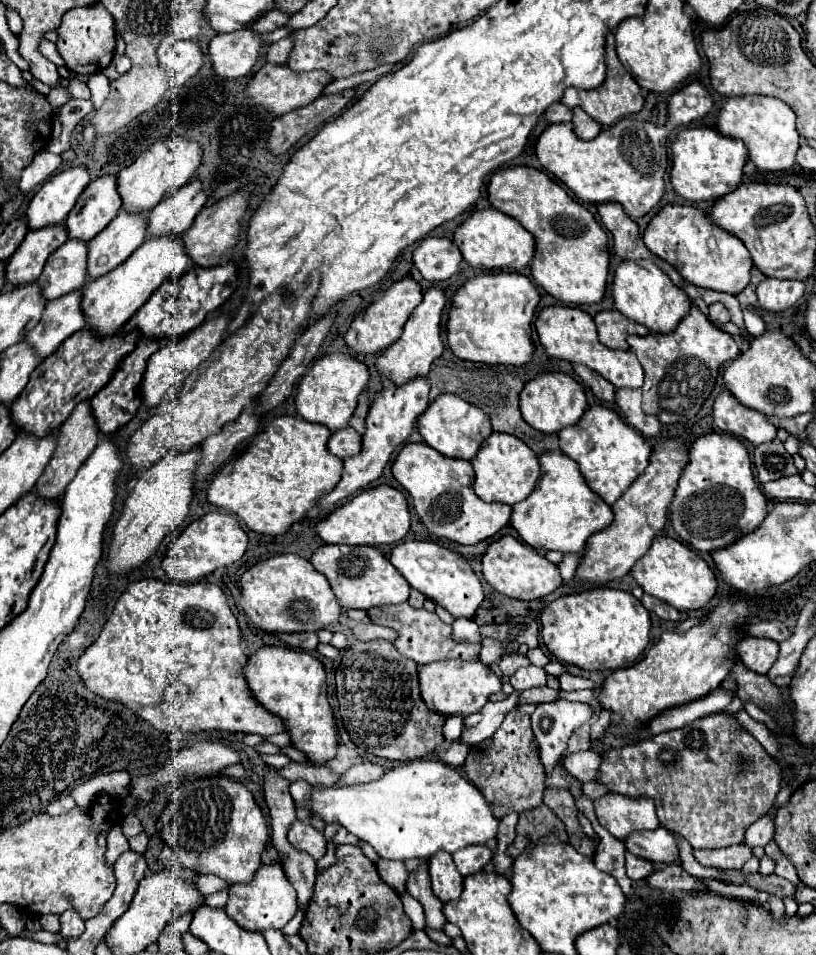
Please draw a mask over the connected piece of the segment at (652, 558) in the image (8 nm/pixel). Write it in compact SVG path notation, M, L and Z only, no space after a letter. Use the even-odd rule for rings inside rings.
M668 536L654 538L650 550L634 564L632 576L646 594L664 600L678 610L704 608L716 592L716 576L714 570L706 564L706 560L680 540Z

